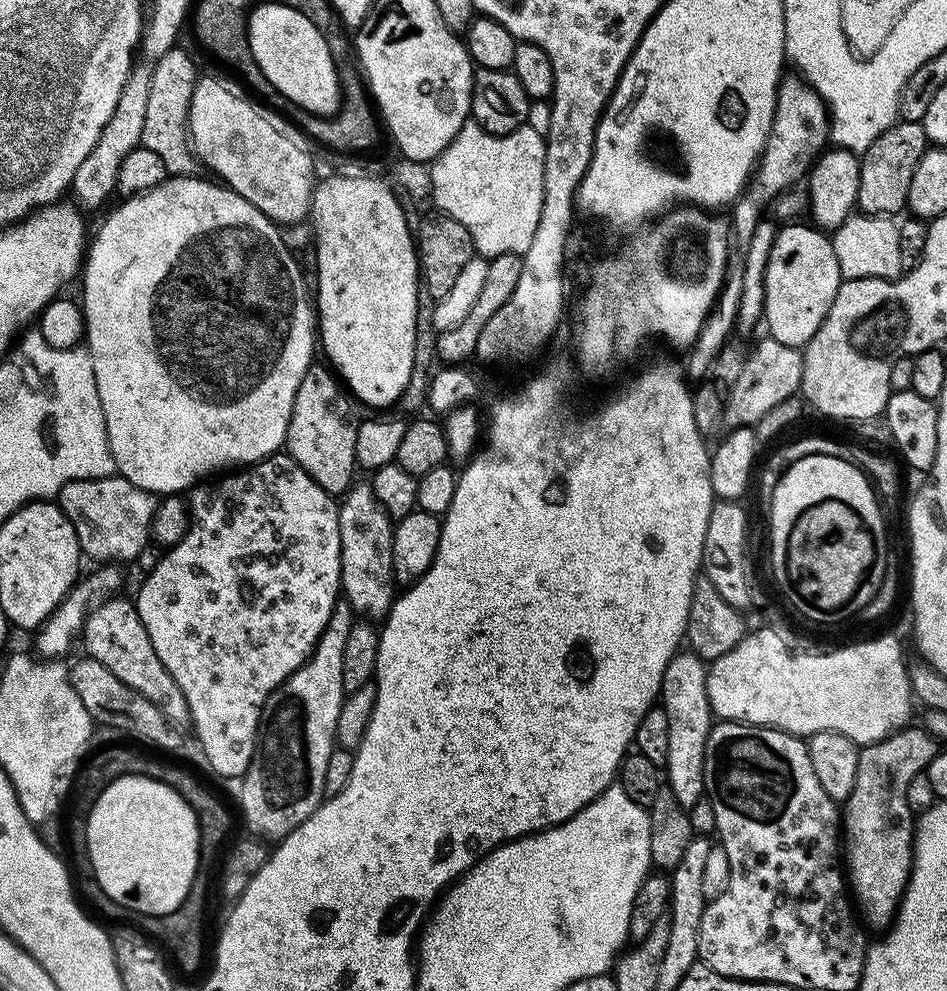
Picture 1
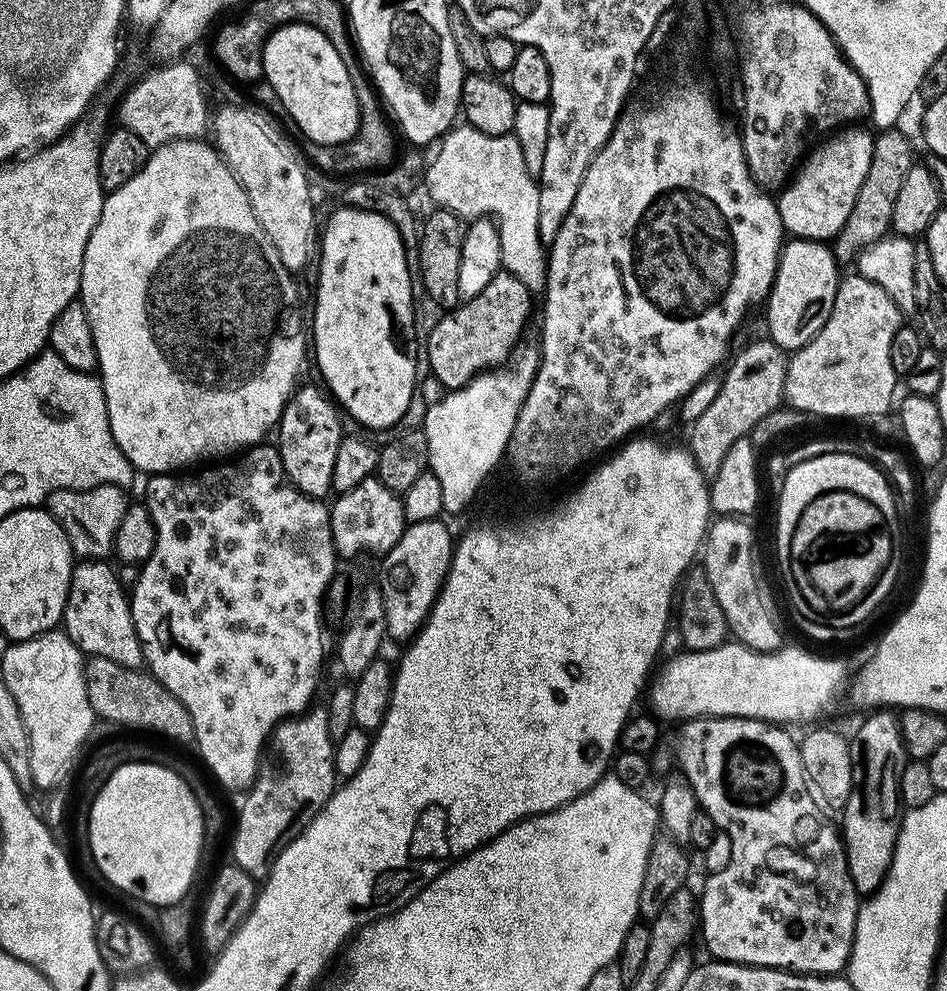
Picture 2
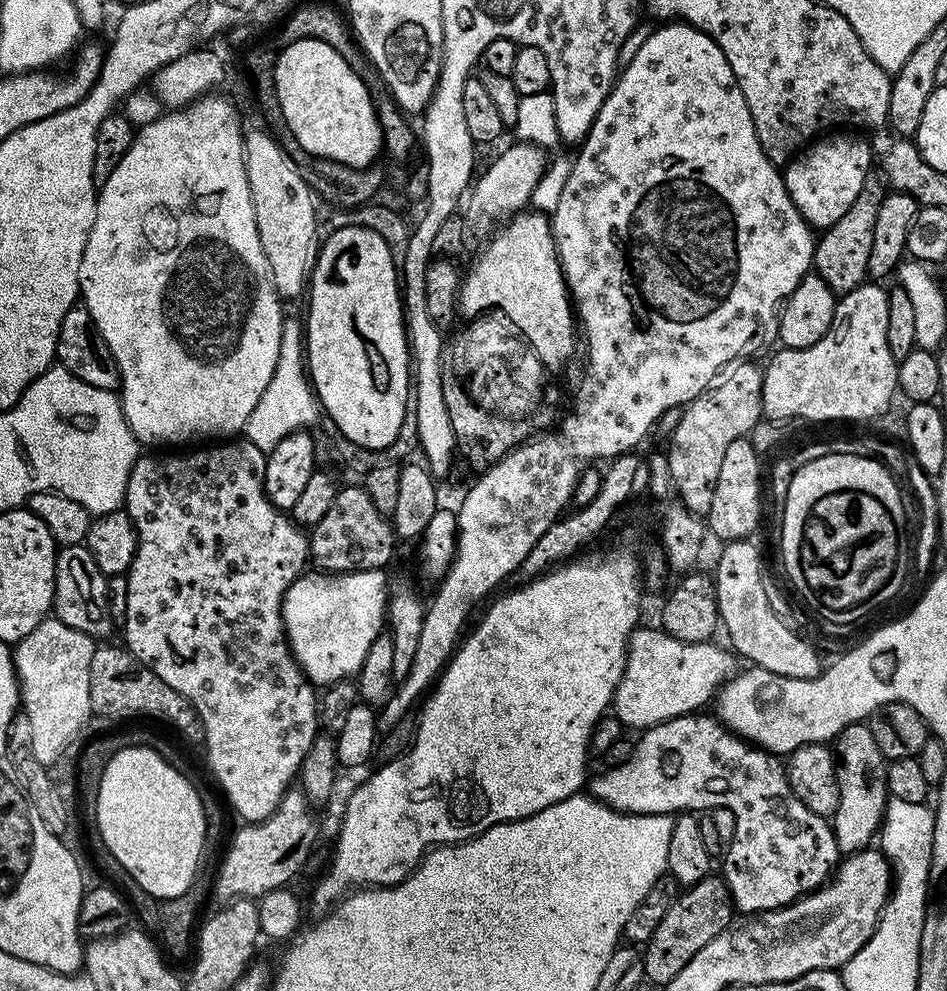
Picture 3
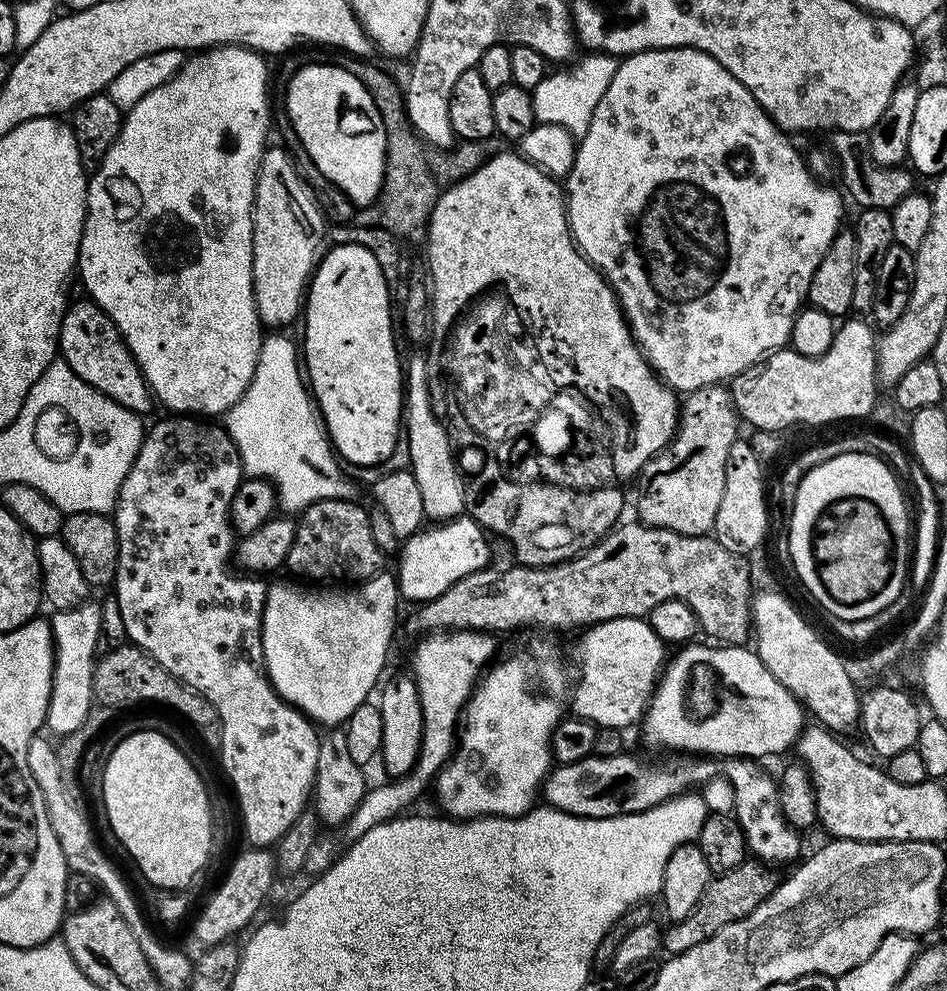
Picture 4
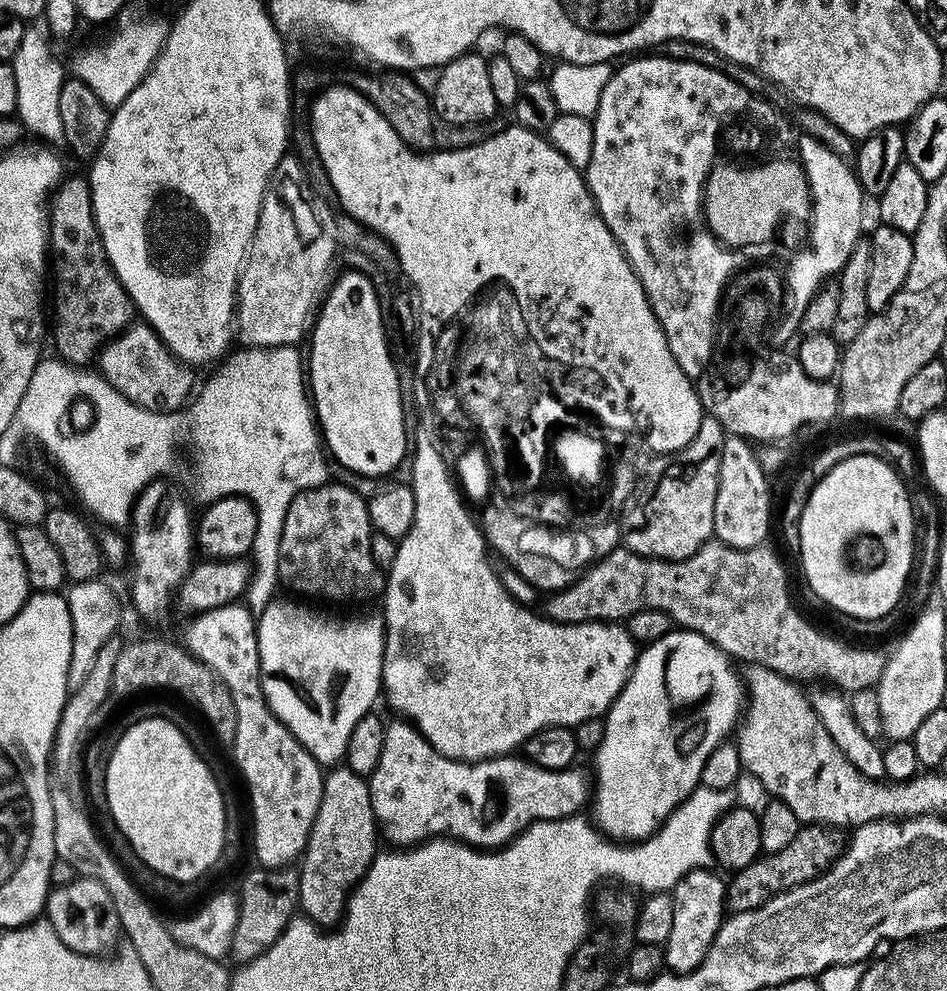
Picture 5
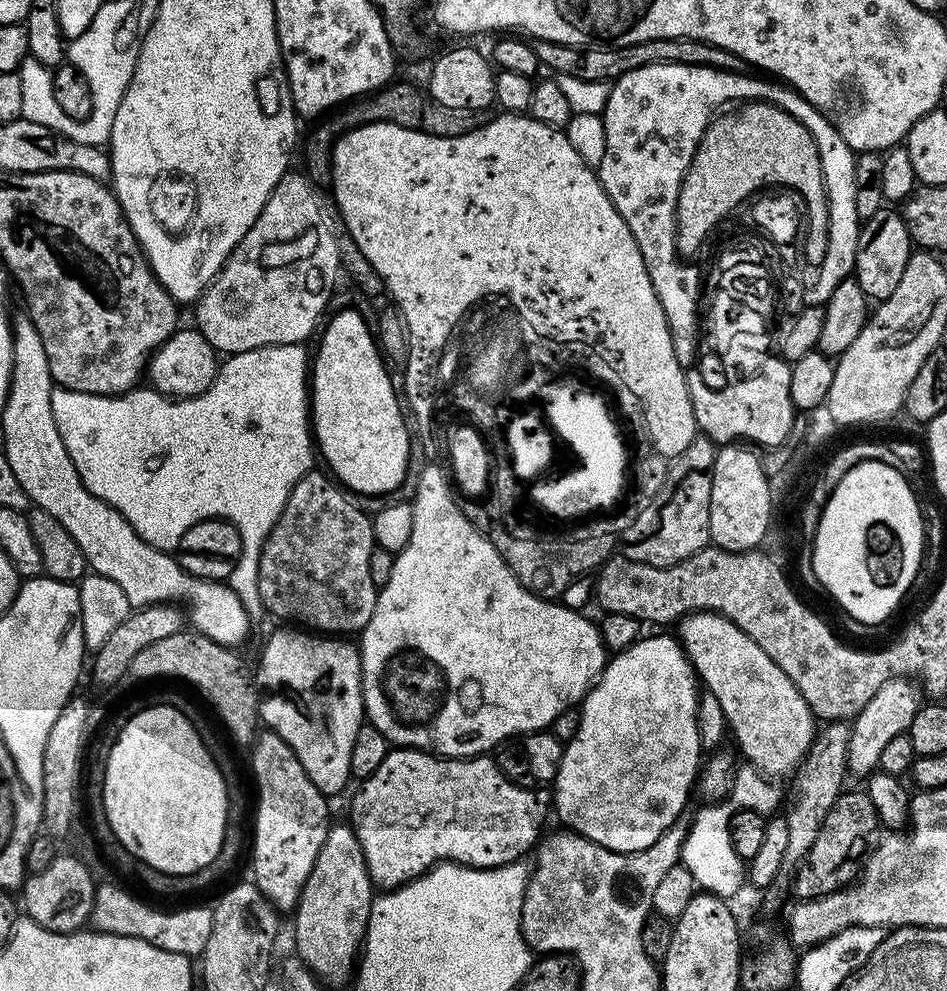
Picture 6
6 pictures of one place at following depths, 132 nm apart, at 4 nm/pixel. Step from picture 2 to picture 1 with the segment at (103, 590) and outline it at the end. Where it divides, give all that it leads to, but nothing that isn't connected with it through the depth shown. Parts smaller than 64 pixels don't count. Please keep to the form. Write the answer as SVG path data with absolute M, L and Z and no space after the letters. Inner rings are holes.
M116 594L100 601L84 619L82 644L91 659L102 662L118 682L130 686L142 698L154 702L158 710L167 720L177 726L189 723L190 717L186 698L182 690L178 690L178 682L170 678L166 666L162 666L162 658L154 654L154 646L150 642L150 634L146 634L146 626L142 626L142 618L138 618L138 610L131 599L123 600L123 595Z

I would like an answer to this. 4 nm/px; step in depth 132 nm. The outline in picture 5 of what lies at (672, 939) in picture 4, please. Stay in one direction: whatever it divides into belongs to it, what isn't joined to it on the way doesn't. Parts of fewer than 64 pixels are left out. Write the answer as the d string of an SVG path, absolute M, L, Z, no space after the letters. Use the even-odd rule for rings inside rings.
M804 824L791 842L782 850L761 854L727 881L729 913L752 912L773 900L778 894L797 888L828 871L846 847L846 836L841 829L830 824Z

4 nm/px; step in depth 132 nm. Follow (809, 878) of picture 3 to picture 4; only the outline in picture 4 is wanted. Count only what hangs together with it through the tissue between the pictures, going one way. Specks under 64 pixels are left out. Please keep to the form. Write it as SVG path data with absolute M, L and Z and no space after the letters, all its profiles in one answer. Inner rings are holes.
M621 754L619 756L586 757L582 762L562 764L553 767L544 781L542 796L549 805L560 812L574 814L582 818L614 818L629 816L635 812L645 812L675 796L682 796L689 790L699 789L706 781L722 775L734 786L736 810L734 816L739 821L745 834L747 851L755 859L769 865L784 864L787 860L795 861L801 855L801 833L784 819L784 811L778 802L778 784L759 768L752 758L728 758L720 769L715 759L695 754L683 758L672 758L669 764L655 768L636 756Z

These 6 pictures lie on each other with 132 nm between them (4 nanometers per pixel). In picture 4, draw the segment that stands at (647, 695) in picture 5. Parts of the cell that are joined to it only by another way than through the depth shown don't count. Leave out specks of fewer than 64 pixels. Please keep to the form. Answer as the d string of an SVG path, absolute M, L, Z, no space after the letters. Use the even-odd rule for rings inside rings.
M689 642L671 653L656 690L644 709L644 740L652 748L669 748L672 754L695 754L705 758L761 758L776 756L793 747L806 727L806 709L766 670L748 646L717 646L712 642Z

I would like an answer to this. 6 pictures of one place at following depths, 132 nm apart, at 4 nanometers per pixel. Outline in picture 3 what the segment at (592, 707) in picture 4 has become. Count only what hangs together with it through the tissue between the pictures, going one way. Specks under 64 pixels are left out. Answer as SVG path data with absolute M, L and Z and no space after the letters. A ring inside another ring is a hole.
M637 627L628 638L628 661L624 667L622 678L616 687L616 694L612 697L611 707L614 715L629 729L640 728L647 730L663 720L673 720L675 716L686 716L695 713L704 703L711 701L717 695L718 689L724 681L737 671L737 657L731 651L723 652L716 642L707 644L691 644L678 642L678 638L659 627Z

